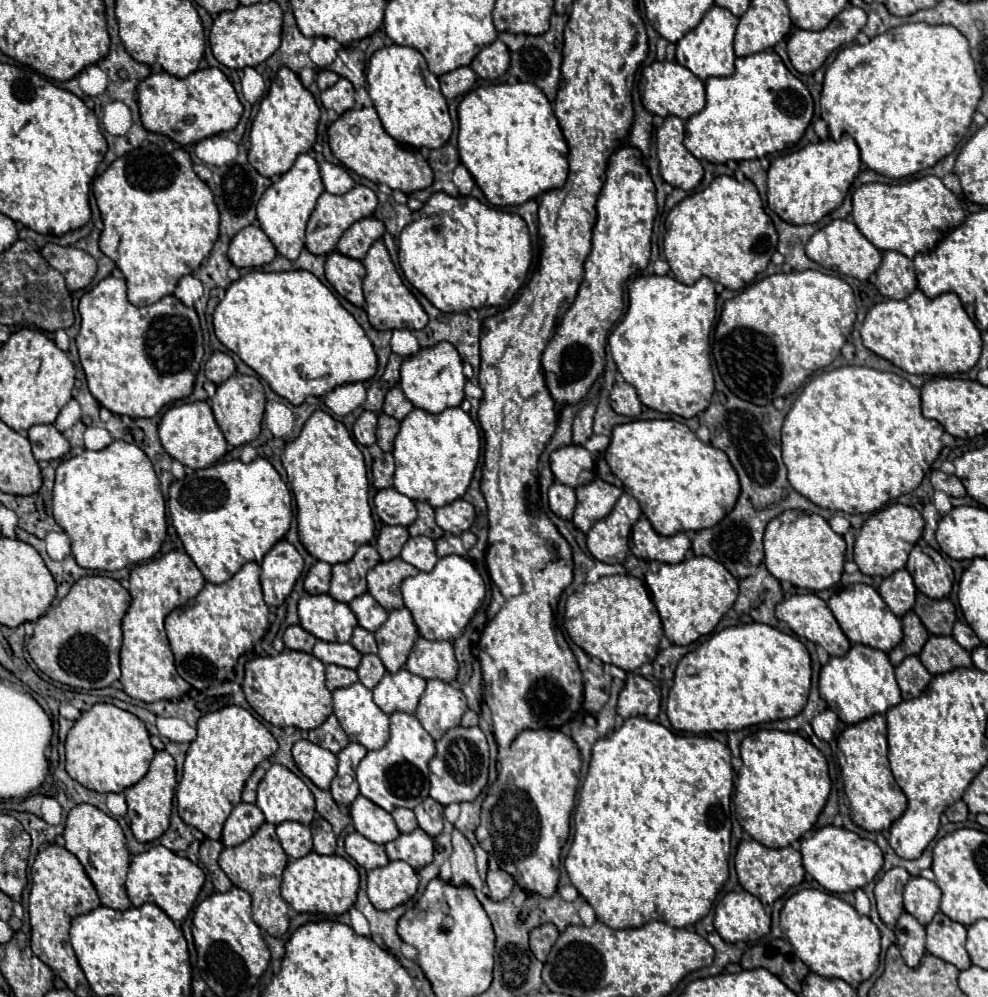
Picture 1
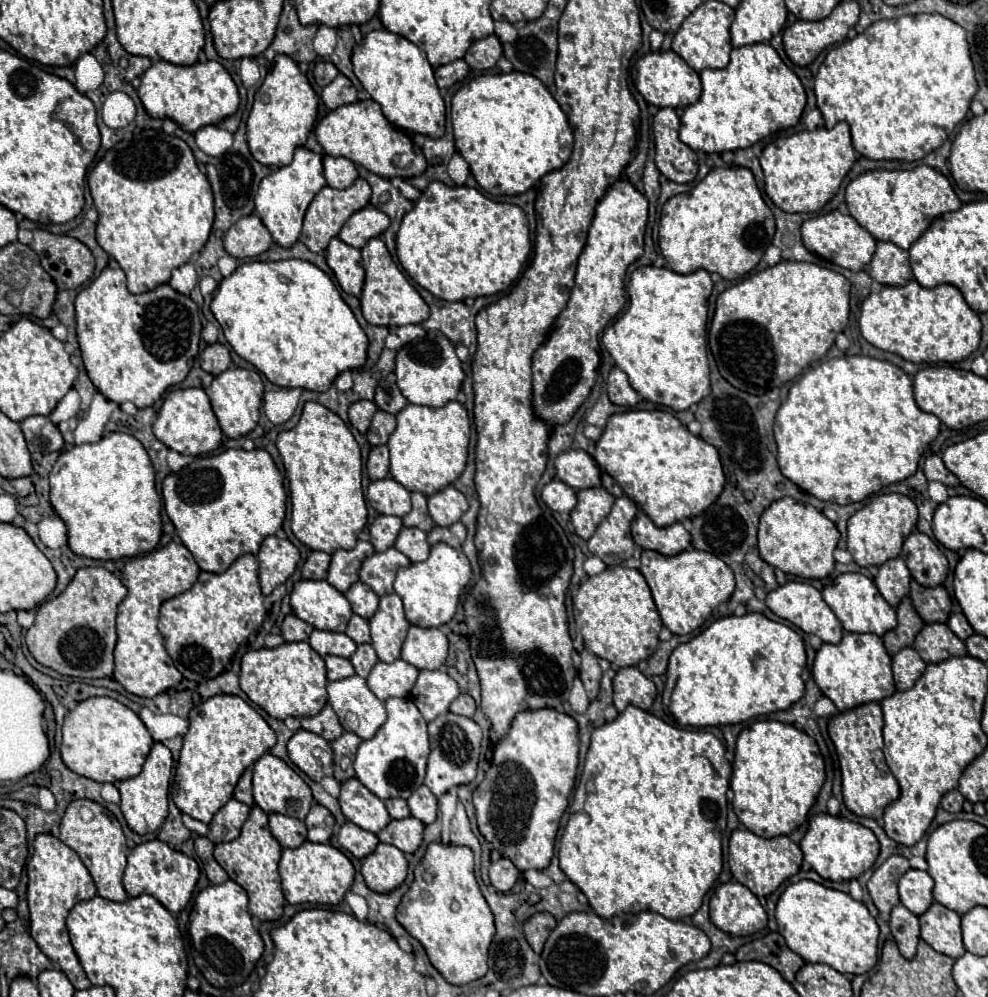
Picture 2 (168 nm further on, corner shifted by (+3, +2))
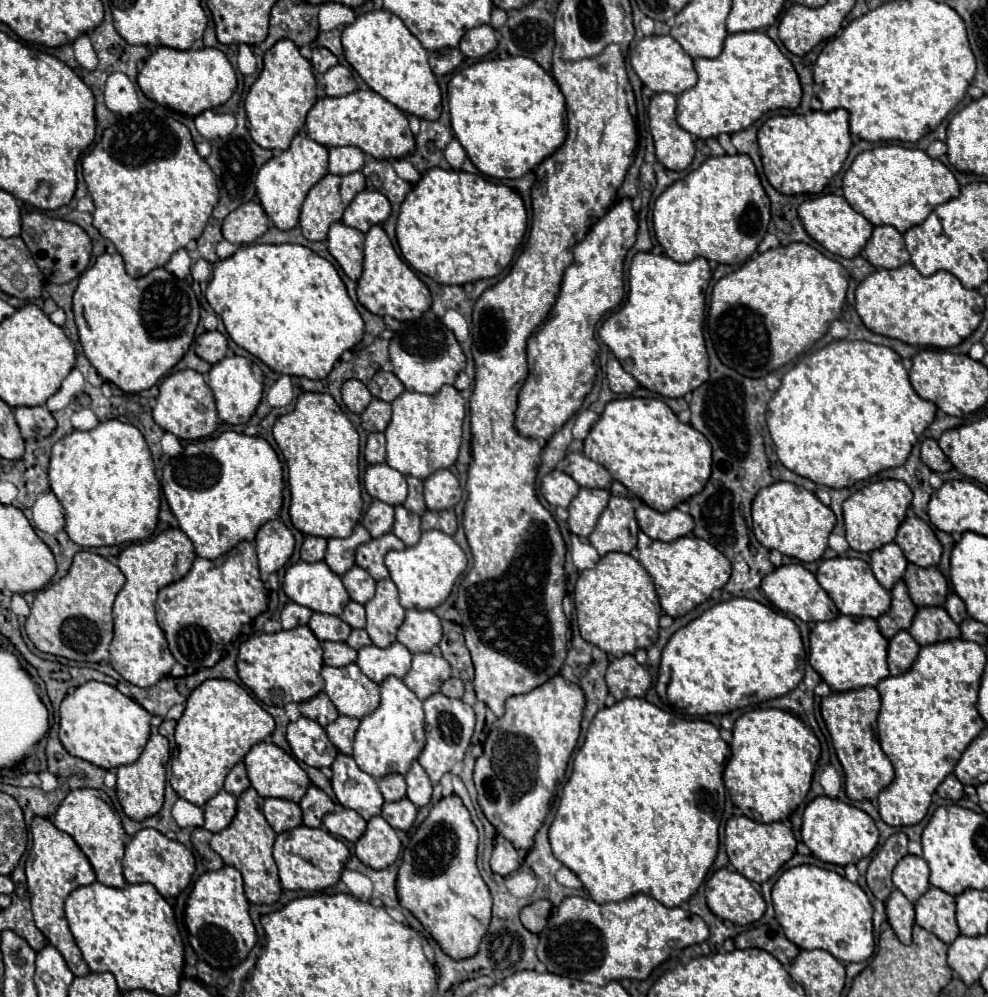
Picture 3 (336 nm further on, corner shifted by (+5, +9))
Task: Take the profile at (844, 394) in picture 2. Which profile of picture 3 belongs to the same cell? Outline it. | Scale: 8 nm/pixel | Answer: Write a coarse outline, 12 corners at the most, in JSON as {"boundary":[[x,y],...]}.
{"boundary":[[888,346],[804,354],[768,402],[778,460],[850,488],[936,404]]}

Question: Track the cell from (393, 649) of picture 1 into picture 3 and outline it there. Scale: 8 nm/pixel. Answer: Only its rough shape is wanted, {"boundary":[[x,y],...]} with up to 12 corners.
{"boundary":[[376,584],[366,602],[366,632],[374,646],[396,642],[404,622],[398,588]]}

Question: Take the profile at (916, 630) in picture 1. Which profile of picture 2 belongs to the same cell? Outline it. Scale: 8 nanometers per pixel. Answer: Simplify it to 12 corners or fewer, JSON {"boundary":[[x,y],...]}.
{"boundary":[[910,597],[896,607],[898,625],[882,637],[890,655],[912,645],[924,621]]}

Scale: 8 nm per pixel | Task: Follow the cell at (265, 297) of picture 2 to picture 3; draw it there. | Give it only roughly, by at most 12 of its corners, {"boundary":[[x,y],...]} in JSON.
{"boundary":[[240,246],[206,300],[278,374],[324,380],[364,336],[336,268]]}

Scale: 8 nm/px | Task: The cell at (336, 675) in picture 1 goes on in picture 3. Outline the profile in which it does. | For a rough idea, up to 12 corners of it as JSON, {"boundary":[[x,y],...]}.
{"boundary":[[322,642],[324,664],[348,666],[356,650],[346,642]]}

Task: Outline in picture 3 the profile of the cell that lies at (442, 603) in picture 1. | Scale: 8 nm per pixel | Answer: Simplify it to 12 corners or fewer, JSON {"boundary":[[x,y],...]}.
{"boundary":[[442,530],[388,552],[406,610],[446,602],[468,558]]}

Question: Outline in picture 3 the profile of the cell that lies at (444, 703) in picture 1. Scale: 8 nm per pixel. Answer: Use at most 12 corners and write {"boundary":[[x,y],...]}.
{"boundary":[[414,654],[404,684],[420,698],[438,694],[450,664],[436,654]]}

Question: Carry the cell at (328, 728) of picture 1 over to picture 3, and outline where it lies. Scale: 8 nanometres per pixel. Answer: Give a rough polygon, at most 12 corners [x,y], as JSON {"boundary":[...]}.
{"boundary":[[326,692],[300,702],[302,716],[322,728],[338,718]]}

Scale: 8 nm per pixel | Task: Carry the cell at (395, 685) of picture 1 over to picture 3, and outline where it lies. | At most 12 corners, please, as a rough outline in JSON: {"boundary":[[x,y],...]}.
{"boundary":[[400,642],[388,648],[364,646],[356,660],[376,684],[402,680],[412,654]]}

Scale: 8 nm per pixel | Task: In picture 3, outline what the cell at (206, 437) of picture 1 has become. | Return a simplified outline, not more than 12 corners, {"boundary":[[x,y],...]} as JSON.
{"boundary":[[204,376],[164,378],[152,416],[180,440],[208,438],[218,426]]}

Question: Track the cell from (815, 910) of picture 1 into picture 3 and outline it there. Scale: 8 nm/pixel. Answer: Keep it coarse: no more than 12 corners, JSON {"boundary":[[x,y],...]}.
{"boundary":[[818,866],[771,891],[800,950],[840,962],[874,954],[866,892]]}

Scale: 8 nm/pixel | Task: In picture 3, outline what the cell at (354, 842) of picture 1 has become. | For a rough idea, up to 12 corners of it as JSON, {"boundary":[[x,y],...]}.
{"boundary":[[346,808],[324,816],[330,834],[356,842],[366,820]]}

